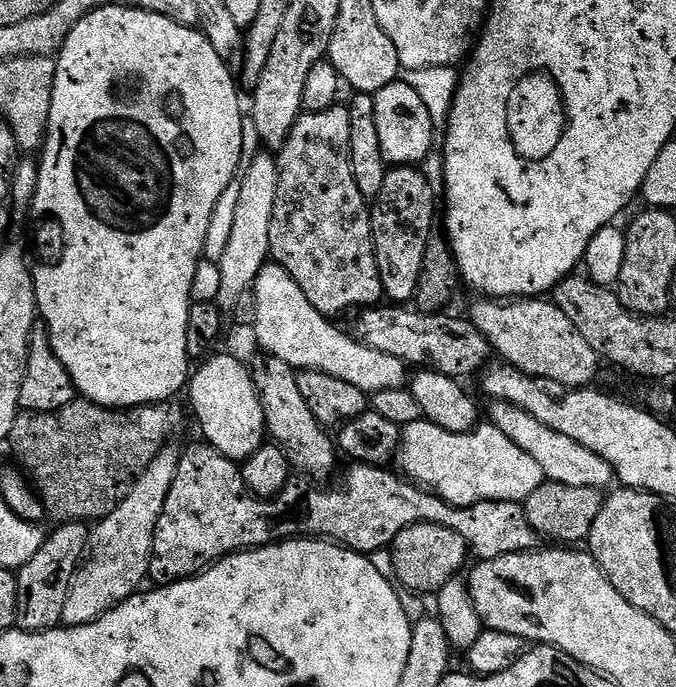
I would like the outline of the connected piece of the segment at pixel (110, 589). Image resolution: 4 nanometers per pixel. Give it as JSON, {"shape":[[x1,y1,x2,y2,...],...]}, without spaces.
{"shape":[[179,447,163,448,158,458,154,458,154,462,150,462,150,466,146,466,144,473,137,478,130,494,126,494,120,505,91,529,88,551,80,561,80,567,77,568,66,594,61,625,77,628,94,622,102,614,114,610,141,591,143,584,140,583,149,579,148,567,154,546,154,530,158,526,162,506,166,506,166,494,170,494,170,486,174,486,180,454]]}

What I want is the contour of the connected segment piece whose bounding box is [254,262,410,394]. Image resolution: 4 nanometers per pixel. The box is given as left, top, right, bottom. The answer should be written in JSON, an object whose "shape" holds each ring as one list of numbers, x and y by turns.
{"shape":[[265,264,258,274,254,291,258,306,254,334,267,355,282,358,282,362,297,370,325,372,334,378,342,378,342,382,350,382,350,386,365,394,396,392,409,383,409,365,394,358,394,354,382,354,382,350,361,344,355,335,348,333,347,336,342,329,335,328,329,317,310,306,310,298,302,294,302,286,286,274,281,264]]}

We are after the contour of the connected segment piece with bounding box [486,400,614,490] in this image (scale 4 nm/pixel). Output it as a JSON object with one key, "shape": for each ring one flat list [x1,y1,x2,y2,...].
{"shape":[[501,400,491,401,486,408,487,419,514,442,514,446,522,446,538,466,542,466,545,477,553,484,566,486,586,486,587,488,607,489,608,483,613,483,614,477,610,462,606,458,598,458,594,450,586,450,586,446,578,446,574,438,566,438,566,434,558,434,558,430,550,430,550,426,542,426,538,418,530,418,526,410]]}

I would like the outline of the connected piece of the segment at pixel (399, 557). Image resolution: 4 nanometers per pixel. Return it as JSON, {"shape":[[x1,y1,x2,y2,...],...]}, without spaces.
{"shape":[[437,524,406,526,406,530,402,530,402,534,392,540,390,549,396,572,395,583,401,589,408,589,415,594,439,592,446,582,457,579,465,571,464,563,470,560,462,534,454,534,454,530]]}

